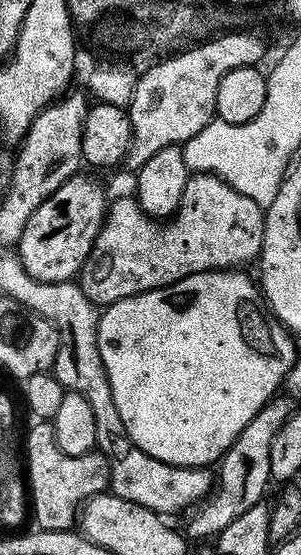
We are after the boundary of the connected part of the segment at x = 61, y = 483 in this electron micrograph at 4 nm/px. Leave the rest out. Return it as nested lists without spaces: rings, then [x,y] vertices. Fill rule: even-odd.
[[[37,421],[30,427],[29,438],[25,441],[25,457],[31,517],[32,520],[37,520],[38,530],[72,530],[85,502],[109,489],[109,461],[104,452],[94,451],[72,457],[59,451],[49,421]]]

